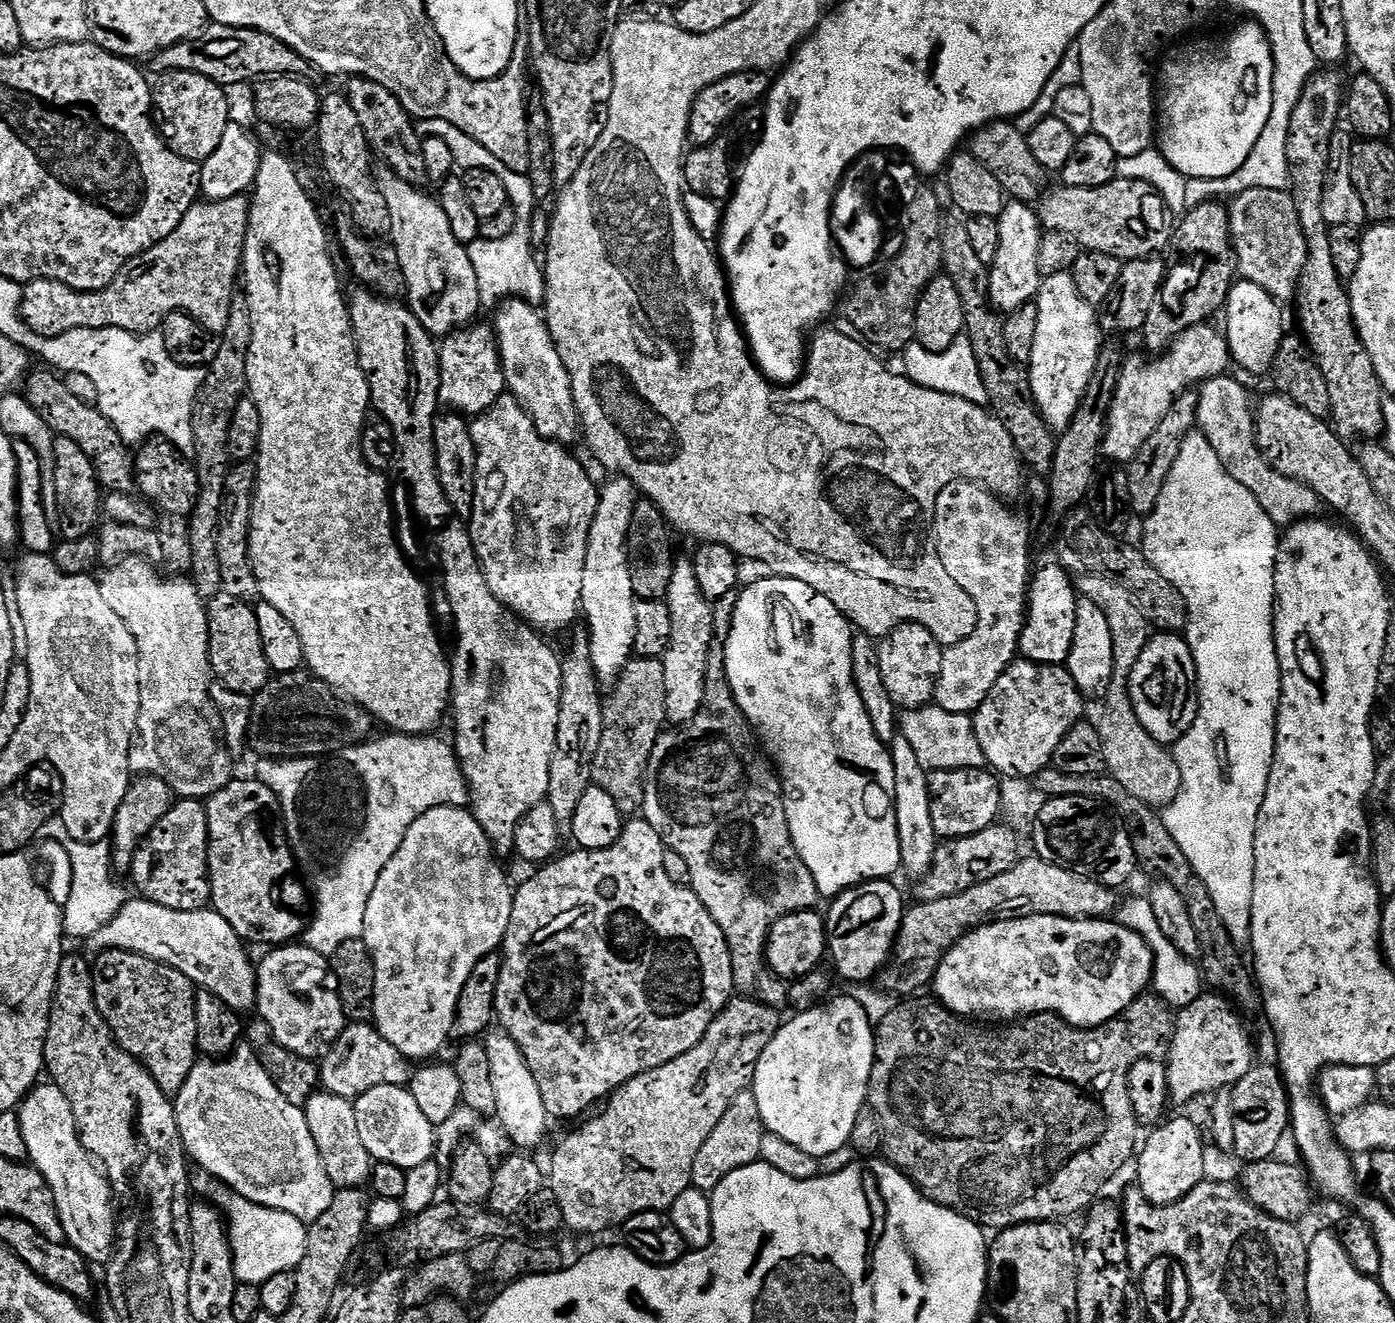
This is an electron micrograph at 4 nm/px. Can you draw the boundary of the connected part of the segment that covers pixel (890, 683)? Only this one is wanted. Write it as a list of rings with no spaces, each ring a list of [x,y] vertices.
[[[900,624],[879,641],[882,681],[897,709],[927,708],[936,699],[944,648],[921,624]]]

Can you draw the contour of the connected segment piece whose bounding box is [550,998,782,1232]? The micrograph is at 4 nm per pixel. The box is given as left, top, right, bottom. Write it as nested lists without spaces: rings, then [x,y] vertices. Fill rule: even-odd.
[[[751,998],[733,999],[724,1007],[724,1011],[716,1017],[716,1021],[708,1027],[708,1033],[705,1034],[704,1039],[694,1050],[688,1052],[685,1056],[680,1056],[677,1060],[672,1060],[669,1064],[662,1065],[661,1068],[654,1069],[652,1072],[644,1072],[630,1082],[623,1084],[621,1088],[616,1089],[607,1101],[607,1104],[609,1103],[608,1109],[597,1120],[590,1121],[588,1126],[581,1130],[580,1136],[584,1140],[578,1141],[565,1156],[558,1157],[556,1165],[552,1168],[552,1176],[550,1172],[551,1182],[553,1180],[556,1183],[554,1200],[555,1203],[559,1204],[564,1214],[565,1225],[569,1229],[572,1227],[576,1232],[604,1232],[607,1228],[618,1227],[619,1224],[620,1227],[627,1225],[629,1220],[633,1220],[635,1216],[641,1216],[643,1212],[667,1213],[671,1210],[679,1196],[693,1183],[692,1171],[696,1168],[696,1159],[701,1159],[704,1143],[710,1138],[711,1132],[722,1122],[723,1116],[730,1110],[735,1100],[742,1093],[751,1089],[758,1062],[762,1058],[766,1046],[770,1046],[770,1042],[779,1030],[781,1023],[782,1016],[777,1009]]]

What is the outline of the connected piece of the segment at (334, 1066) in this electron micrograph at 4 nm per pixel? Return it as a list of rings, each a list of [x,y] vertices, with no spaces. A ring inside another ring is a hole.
[[[356,1022],[353,1025],[348,1030],[352,1040],[348,1044],[348,1050],[343,1056],[342,1062],[332,1058],[325,1059],[321,1063],[320,1082],[323,1089],[335,1096],[355,1100],[376,1086],[398,1085],[405,1087],[412,1077],[411,1069],[408,1070],[410,1066],[406,1057],[398,1051],[396,1046],[390,1045],[386,1038],[382,1038],[380,1032],[373,1025],[366,1022]]]

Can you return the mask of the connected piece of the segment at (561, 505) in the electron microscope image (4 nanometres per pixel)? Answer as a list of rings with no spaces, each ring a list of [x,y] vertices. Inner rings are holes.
[[[511,394],[501,396],[489,412],[473,419],[470,427],[476,443],[476,513],[470,519],[474,529],[472,542],[490,590],[531,627],[545,633],[560,632],[570,627],[582,612],[588,535],[600,500],[597,485],[592,485],[587,470],[568,453],[565,445],[546,439],[538,431],[524,405]]]

